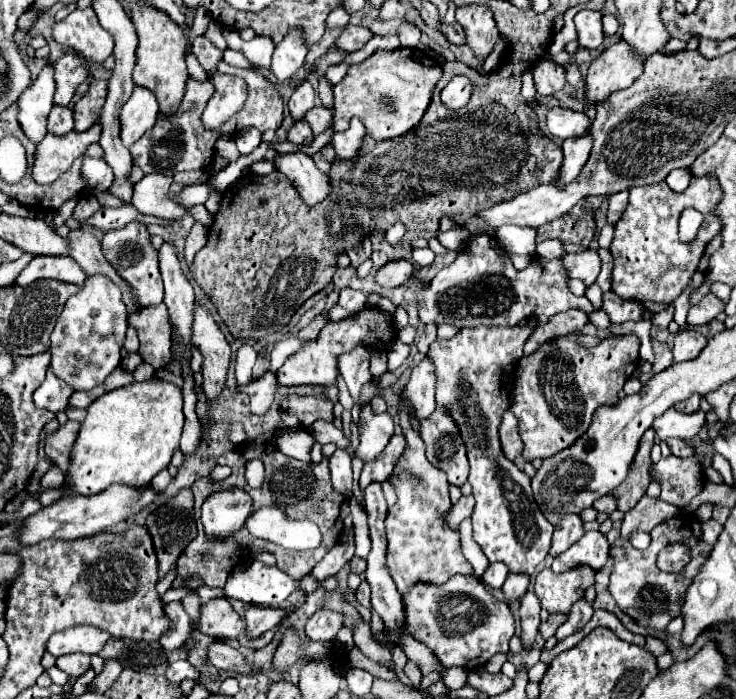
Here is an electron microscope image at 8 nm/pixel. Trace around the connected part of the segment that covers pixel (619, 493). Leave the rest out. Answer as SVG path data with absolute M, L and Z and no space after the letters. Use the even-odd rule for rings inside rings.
M648 428L648 432L640 440L640 448L638 448L636 458L632 462L628 478L624 480L624 484L620 484L616 488L616 492L612 492L618 498L618 510L622 510L622 512L636 506L636 502L644 496L644 492L646 492L648 484L650 484L648 468L652 468L650 448L654 444L654 438L656 438L656 430Z

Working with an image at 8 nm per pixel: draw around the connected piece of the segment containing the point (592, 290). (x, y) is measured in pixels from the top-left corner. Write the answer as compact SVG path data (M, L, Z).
M596 282L593 283L590 287L588 287L585 292L585 296L590 300L590 302L592 302L596 310L601 309L602 295L603 292Z

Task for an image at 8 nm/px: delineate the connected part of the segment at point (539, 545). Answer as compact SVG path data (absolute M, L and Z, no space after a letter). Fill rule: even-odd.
M476 326L462 328L450 340L434 340L428 350L428 360L434 364L436 374L436 406L442 408L458 426L462 440L468 450L470 460L470 478L468 482L474 488L476 506L472 512L474 524L474 540L482 546L484 554L490 562L504 562L512 574L528 574L536 572L536 566L546 558L550 550L550 540L554 526L542 516L540 508L532 498L530 478L510 462L500 444L500 422L502 414L510 406L510 390L512 390L512 374L522 356L522 346L535 327L525 326Z

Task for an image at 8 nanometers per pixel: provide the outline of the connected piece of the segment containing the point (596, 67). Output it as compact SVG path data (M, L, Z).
M624 40L604 50L588 68L586 96L590 102L606 100L612 92L628 88L644 72L644 60Z

